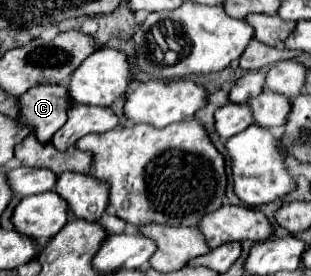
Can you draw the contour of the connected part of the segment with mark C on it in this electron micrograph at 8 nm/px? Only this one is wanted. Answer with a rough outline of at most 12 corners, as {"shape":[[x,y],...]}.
{"shape":[[34,86],[18,98],[18,122],[40,142],[66,122],[64,86]]}

